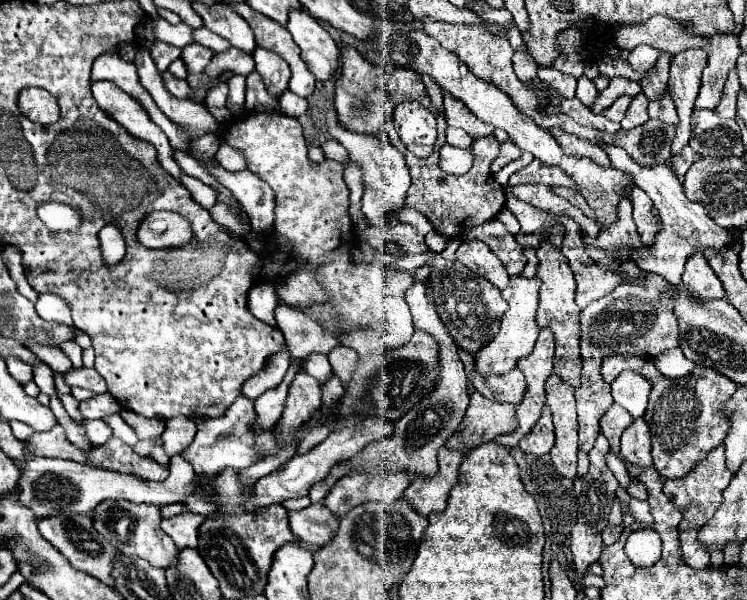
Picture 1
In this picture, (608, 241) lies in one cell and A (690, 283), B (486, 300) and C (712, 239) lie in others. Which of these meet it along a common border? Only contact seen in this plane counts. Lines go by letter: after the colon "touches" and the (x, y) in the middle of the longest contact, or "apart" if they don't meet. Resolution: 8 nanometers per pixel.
A: apart
B: apart
C: touches (638, 248)

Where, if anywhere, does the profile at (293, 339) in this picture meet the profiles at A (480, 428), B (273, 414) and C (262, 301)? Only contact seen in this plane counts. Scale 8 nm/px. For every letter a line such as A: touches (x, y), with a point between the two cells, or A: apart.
A: apart
B: touches (294, 364)
C: touches (274, 313)

